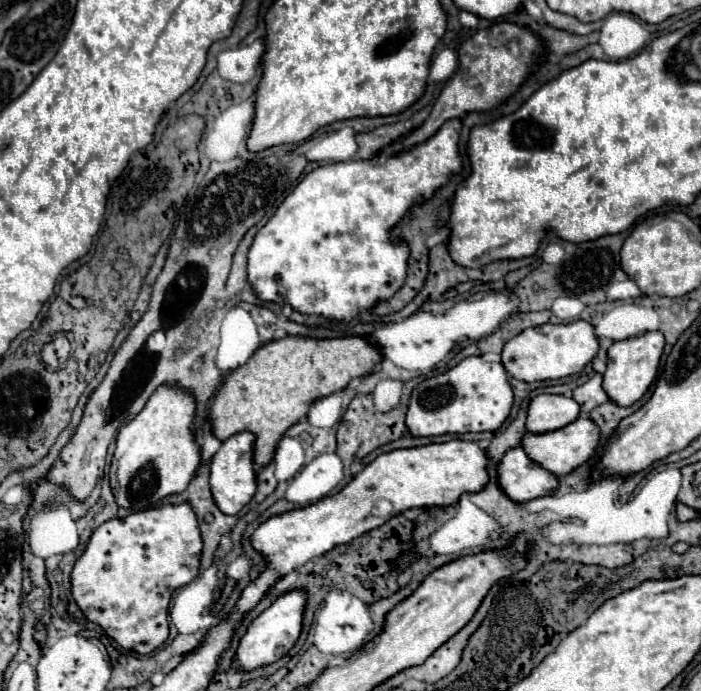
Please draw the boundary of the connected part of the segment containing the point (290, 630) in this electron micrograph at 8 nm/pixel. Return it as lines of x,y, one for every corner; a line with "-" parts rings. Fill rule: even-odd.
292,590
272,602
270,608
266,608
258,618
254,618
244,632
244,636
238,642
238,648
232,658
232,668
238,672
252,672
262,666
268,666
282,656
288,654
288,650
294,646
294,642
300,636
302,630
302,616
304,616
304,604
306,604
306,594

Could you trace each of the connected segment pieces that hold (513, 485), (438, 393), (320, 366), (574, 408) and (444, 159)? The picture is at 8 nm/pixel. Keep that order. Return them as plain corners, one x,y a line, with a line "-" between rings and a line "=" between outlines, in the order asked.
520,446
510,448
496,470
502,492
518,504
546,496
558,486
556,476
534,464
=
468,356
454,368
440,376
422,380
410,394
410,404
406,412
406,426
412,436
440,436
440,434
464,434
464,432
484,432
498,430
512,410
514,394
508,384
508,374
498,362
484,362
480,356
=
284,336
280,340
270,340
258,348
246,364
226,376
222,388
214,396
210,412
212,430
220,440
244,430
254,432
254,462
258,466
266,466
272,462
284,432
296,422
306,420
308,406
312,402
346,388
352,378
370,374
380,362
382,352
368,340
368,336
=
540,394
532,398
528,406
526,430
528,432
550,432
574,422
580,414
578,404
566,396
=
452,118
426,144
388,158
384,164
378,158
350,160
320,166
306,174
294,192
278,206
276,214
256,234
248,252
248,280
256,294
266,302
288,302
304,314
320,314
324,318
350,322
360,310
390,298
406,278
408,246
390,240
390,228
404,216
410,204
430,198
450,174
462,168
458,156
458,138
462,122

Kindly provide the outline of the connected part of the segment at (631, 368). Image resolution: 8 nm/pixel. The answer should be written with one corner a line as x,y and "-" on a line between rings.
646,332
636,338
614,342
608,348
608,368
604,372
602,382
608,398
618,406
632,406
636,400
640,400
656,378
662,350
664,350
664,336
660,332

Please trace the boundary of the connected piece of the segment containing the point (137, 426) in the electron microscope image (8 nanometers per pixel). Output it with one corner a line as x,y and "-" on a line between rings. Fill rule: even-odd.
162,384
154,390
144,410
120,430
116,440
110,484
118,506
138,512
152,508
168,494
186,490
186,484
200,466
200,446
192,432
194,418
196,398
188,388

